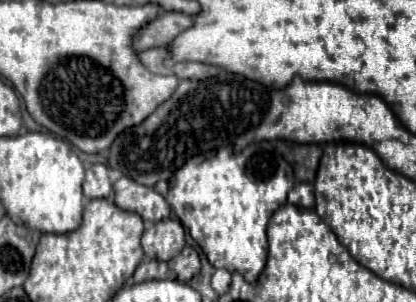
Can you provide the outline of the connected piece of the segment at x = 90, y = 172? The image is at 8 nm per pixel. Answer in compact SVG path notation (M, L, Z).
M93 164L85 172L83 194L87 198L107 198L113 192L113 184L109 180L109 168L105 164Z

